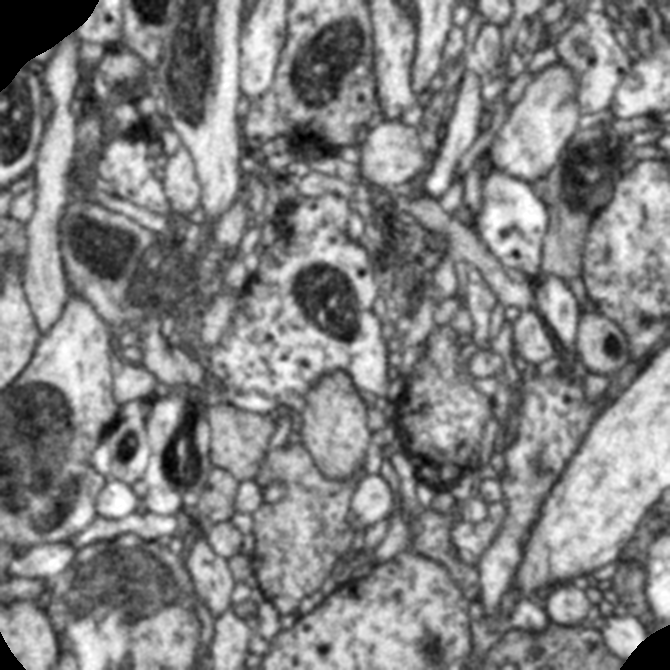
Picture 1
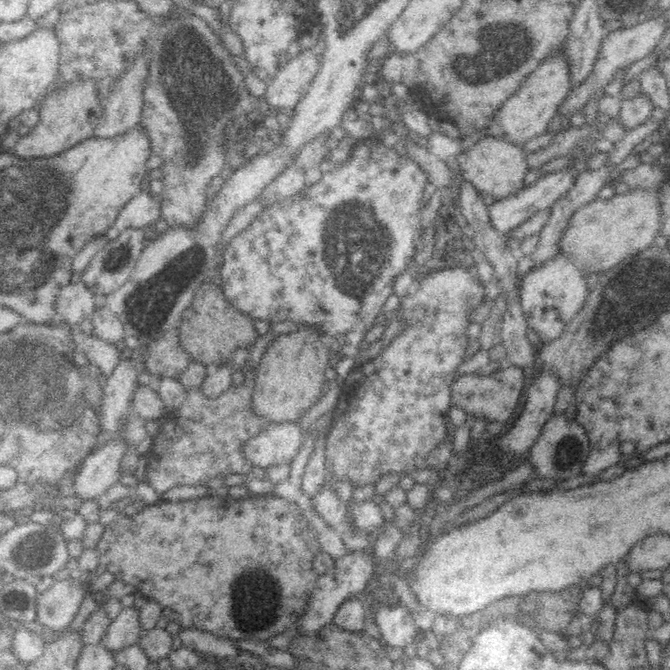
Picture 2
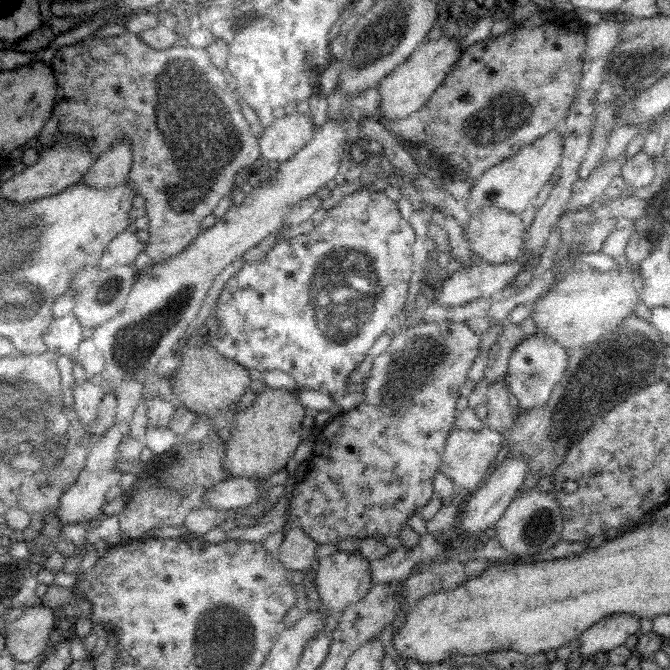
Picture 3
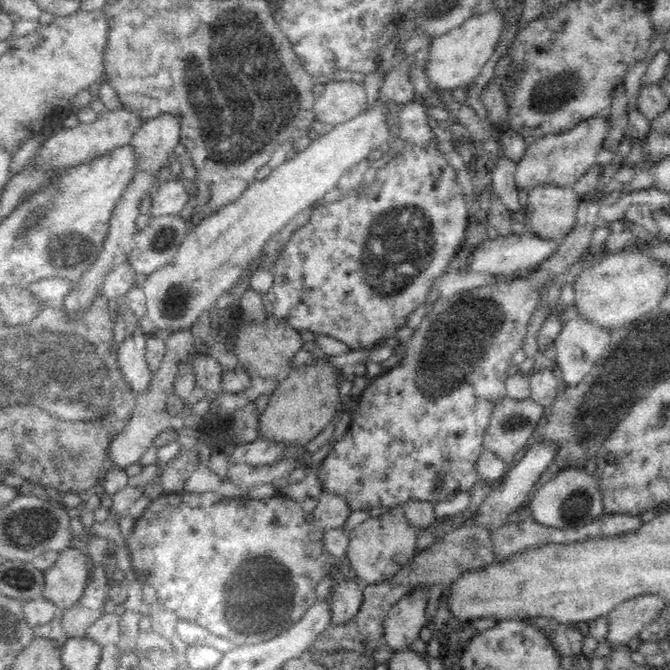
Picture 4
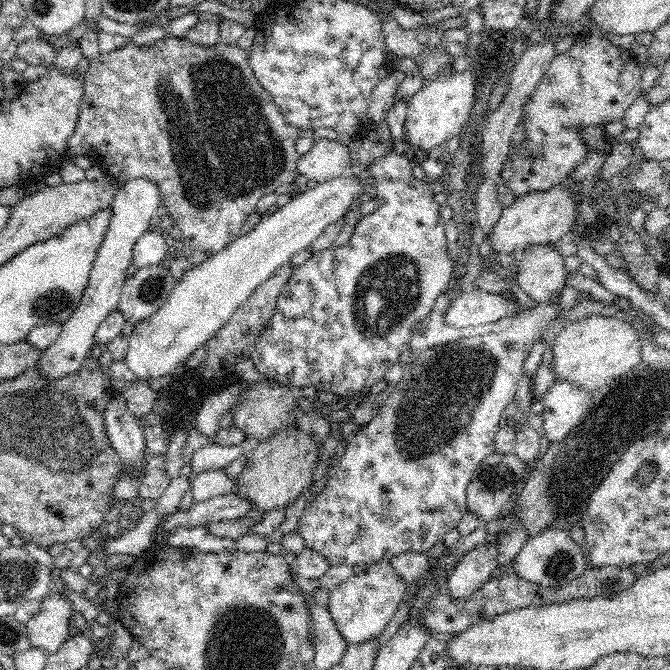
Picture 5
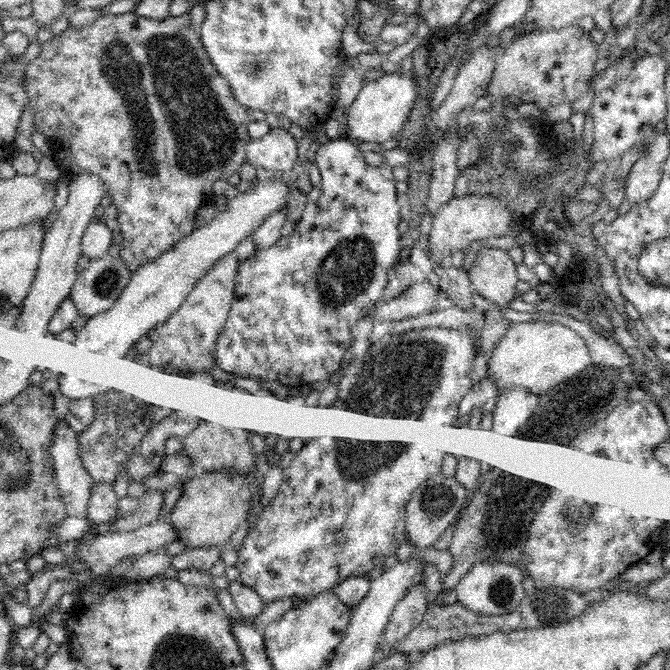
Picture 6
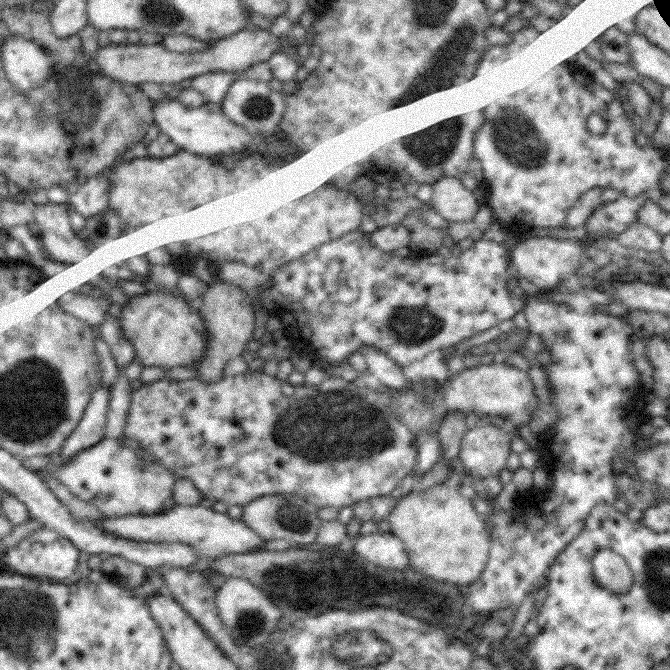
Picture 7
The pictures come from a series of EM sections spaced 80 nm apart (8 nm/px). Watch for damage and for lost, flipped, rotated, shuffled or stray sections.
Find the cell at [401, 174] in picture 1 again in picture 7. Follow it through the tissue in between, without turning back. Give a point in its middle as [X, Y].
[485, 450]

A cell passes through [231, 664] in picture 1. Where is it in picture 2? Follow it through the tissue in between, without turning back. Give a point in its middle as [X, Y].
[101, 470]

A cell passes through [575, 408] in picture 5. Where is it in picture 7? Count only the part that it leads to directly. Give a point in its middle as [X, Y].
[386, 551]

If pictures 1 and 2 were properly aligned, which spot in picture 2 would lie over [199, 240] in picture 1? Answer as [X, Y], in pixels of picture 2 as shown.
[284, 131]

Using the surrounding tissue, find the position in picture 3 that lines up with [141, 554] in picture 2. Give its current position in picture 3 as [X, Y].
[113, 592]

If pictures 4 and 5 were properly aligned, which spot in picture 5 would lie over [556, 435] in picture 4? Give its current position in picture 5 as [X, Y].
[543, 488]

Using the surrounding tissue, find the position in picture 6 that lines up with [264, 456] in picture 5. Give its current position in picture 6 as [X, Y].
[207, 483]

